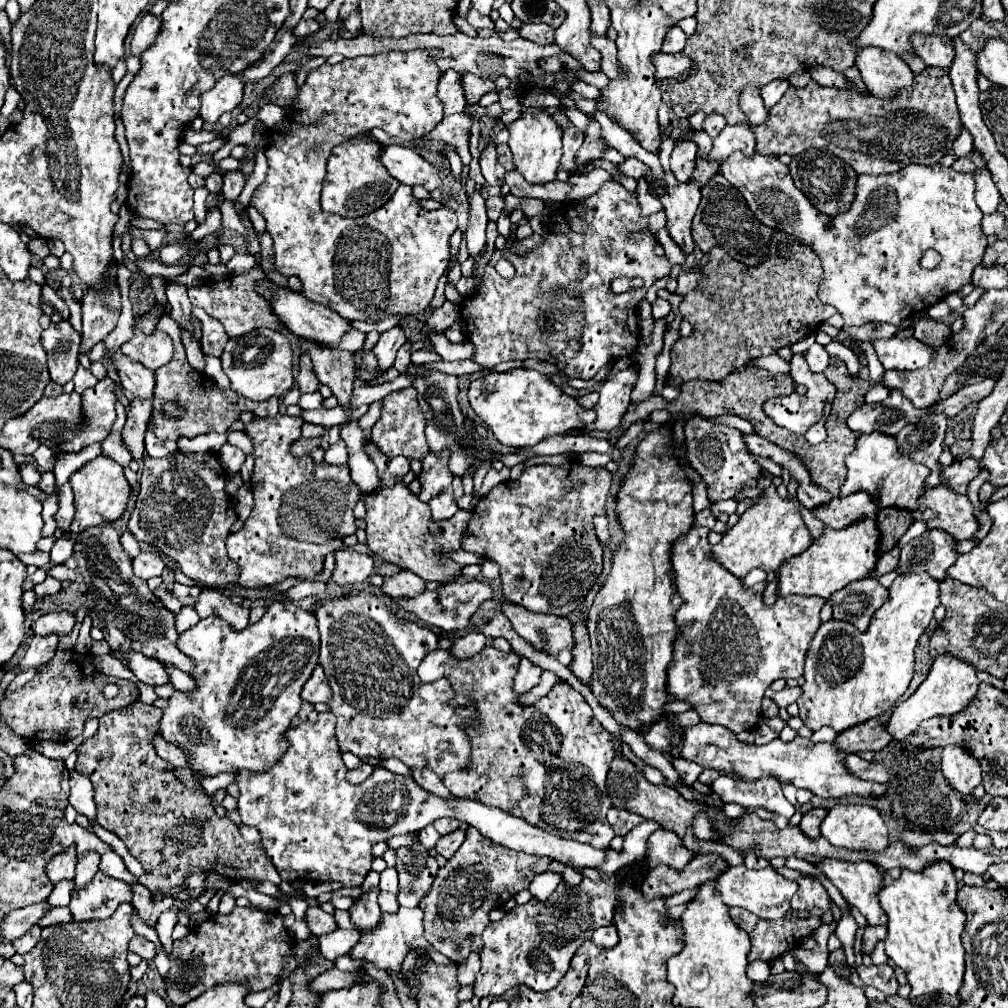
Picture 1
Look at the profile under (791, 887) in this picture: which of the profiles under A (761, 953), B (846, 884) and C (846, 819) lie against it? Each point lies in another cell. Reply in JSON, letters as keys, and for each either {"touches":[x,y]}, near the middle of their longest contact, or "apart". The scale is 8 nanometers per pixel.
{"A":{"touches":[754,914]},"B":"apart","C":"apart"}

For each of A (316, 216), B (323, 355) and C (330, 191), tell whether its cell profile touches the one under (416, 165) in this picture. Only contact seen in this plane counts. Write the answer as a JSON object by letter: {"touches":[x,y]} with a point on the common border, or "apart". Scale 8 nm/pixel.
{"A":{"touches":[405,144]},"B":"apart","C":{"touches":[386,167]}}

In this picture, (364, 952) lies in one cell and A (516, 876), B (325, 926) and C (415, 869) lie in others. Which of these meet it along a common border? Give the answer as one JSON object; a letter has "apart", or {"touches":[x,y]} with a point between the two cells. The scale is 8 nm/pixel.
{"A":{"touches":[423,926]},"B":"apart","C":{"touches":[409,908]}}

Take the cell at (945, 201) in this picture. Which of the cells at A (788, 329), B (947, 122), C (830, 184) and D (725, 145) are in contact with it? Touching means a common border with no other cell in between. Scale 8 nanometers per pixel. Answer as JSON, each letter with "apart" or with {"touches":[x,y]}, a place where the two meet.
{"A":{"touches":[820,261]},"B":{"touches":[886,173]},"C":{"touches":[813,205]},"D":{"touches":[740,151]}}

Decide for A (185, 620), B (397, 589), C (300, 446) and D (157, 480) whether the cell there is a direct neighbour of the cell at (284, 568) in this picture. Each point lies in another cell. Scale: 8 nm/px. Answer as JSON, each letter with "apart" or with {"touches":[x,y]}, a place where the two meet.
{"A":"apart","B":"apart","C":{"touches":[295,455]},"D":{"touches":[232,559]}}

